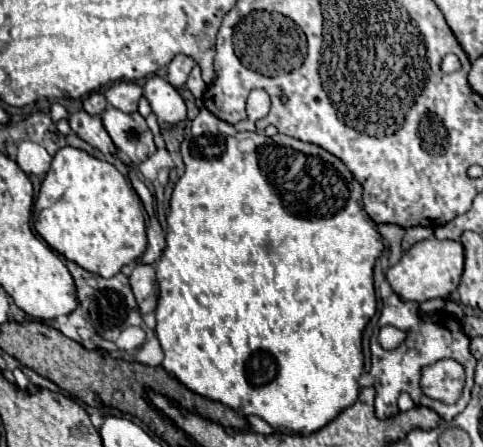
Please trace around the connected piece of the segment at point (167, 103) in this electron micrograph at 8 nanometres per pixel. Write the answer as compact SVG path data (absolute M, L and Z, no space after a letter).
M161 77L147 79L143 91L145 91L145 99L149 101L159 123L175 125L175 123L181 123L187 119L187 107L185 107L183 97L165 79L161 79Z

